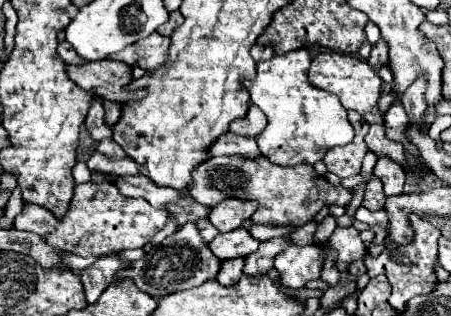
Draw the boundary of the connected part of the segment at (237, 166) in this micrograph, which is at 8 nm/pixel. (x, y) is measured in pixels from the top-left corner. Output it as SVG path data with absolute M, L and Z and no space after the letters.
M259 155L255 159L211 157L195 167L189 193L197 203L205 205L207 209L213 209L217 203L225 199L257 201L261 205L261 217L257 223L261 225L269 225L269 223L305 225L321 211L323 205L329 203L329 205L347 207L353 199L351 189L345 189L343 185L333 187L325 177L317 175L311 165L283 167L283 165L271 163L265 155Z

